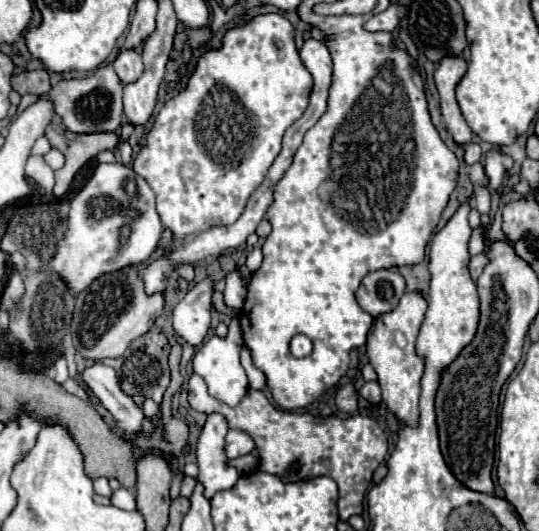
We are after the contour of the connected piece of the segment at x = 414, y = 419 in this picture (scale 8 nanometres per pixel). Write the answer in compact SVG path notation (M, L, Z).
M422 290L406 292L392 312L382 314L374 320L374 326L366 342L368 360L378 374L378 384L382 388L382 400L386 402L388 410L394 412L396 418L408 426L418 424L418 396L420 396L420 378L424 372L424 360L416 354L414 344L426 314L426 306L428 302L422 296Z

